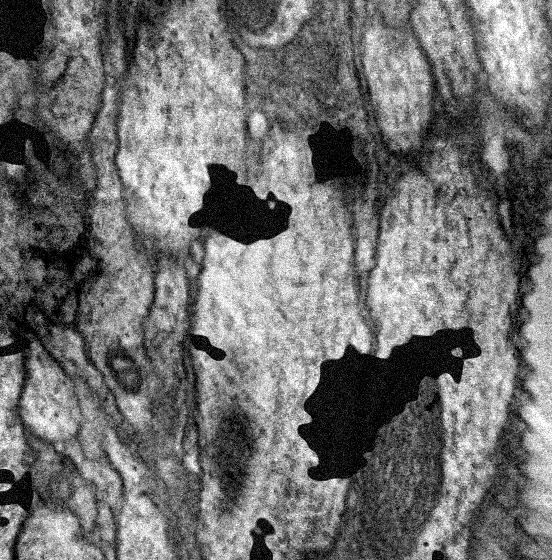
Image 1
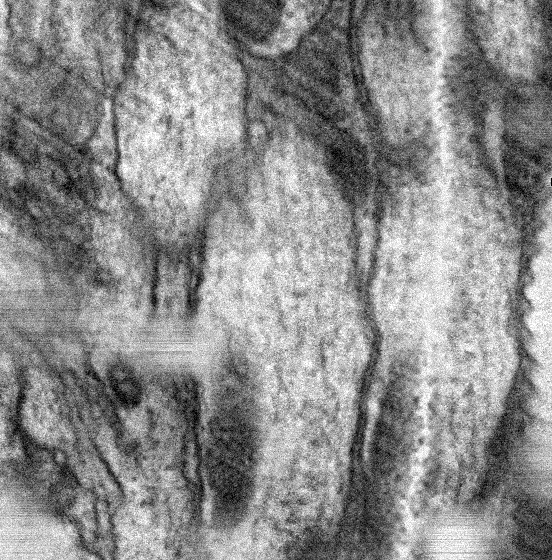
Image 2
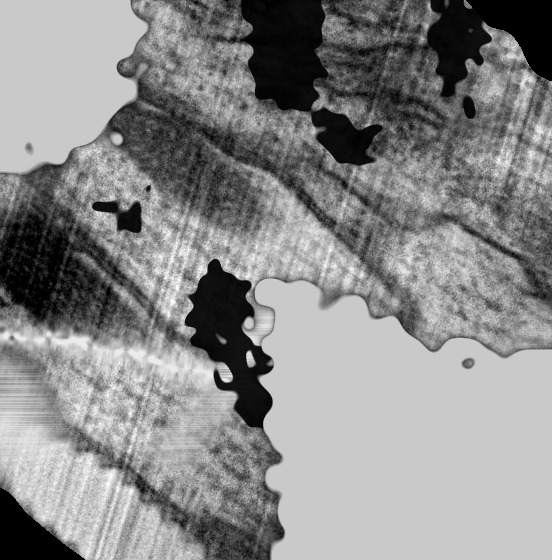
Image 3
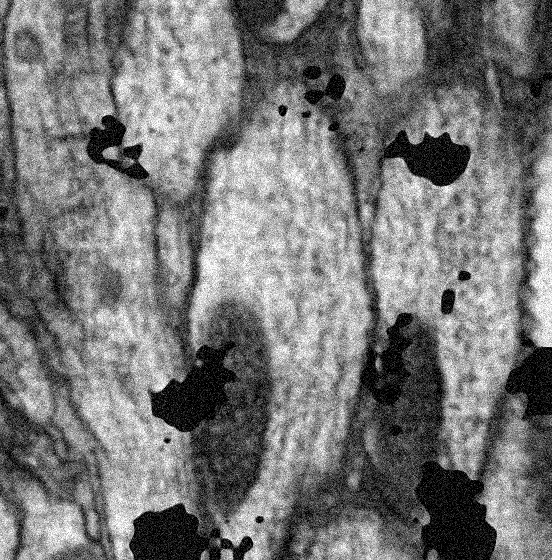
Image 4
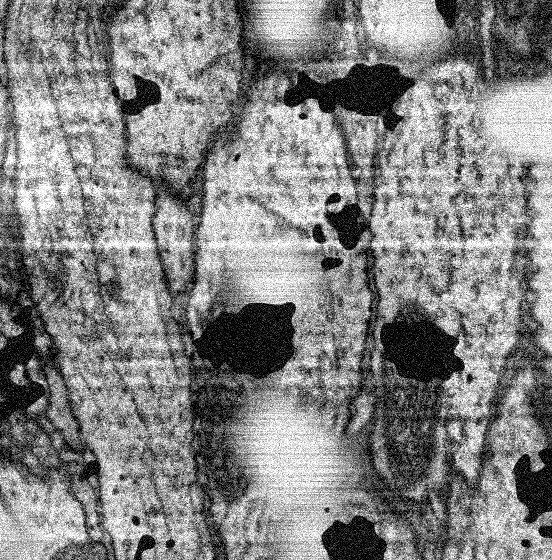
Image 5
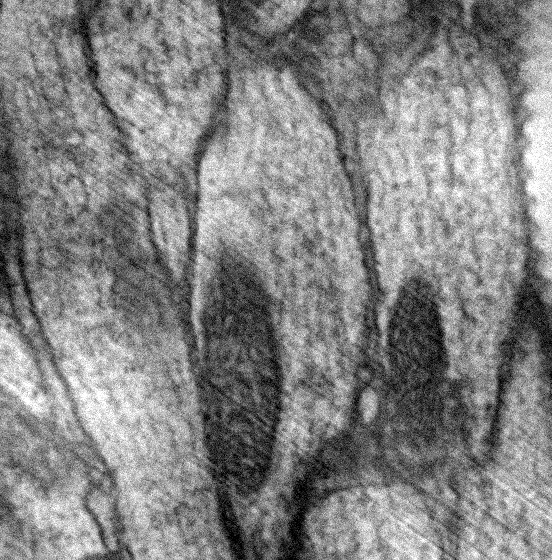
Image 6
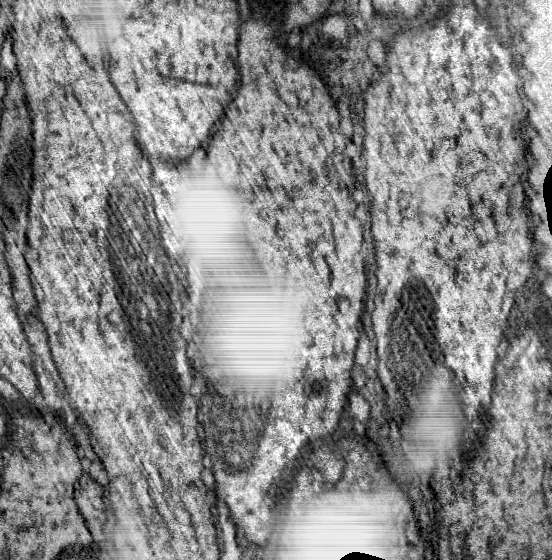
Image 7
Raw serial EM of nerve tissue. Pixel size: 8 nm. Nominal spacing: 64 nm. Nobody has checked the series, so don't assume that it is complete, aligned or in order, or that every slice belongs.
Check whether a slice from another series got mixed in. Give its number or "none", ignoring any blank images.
none

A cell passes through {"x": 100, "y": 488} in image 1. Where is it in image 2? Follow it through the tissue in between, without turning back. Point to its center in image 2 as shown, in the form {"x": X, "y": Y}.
{"x": 92, "y": 474}

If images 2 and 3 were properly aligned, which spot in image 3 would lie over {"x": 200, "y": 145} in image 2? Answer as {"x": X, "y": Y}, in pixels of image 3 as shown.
{"x": 430, "y": 303}

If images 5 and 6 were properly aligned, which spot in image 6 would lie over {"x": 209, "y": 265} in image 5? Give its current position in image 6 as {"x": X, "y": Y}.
{"x": 208, "y": 269}

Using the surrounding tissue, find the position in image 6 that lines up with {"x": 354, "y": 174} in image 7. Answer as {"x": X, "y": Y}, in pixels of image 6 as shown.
{"x": 347, "y": 169}

